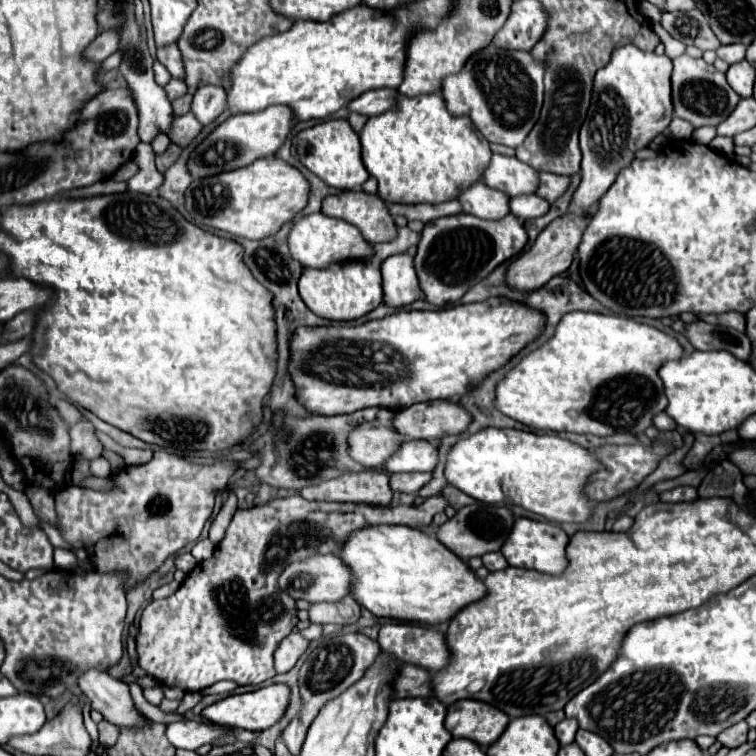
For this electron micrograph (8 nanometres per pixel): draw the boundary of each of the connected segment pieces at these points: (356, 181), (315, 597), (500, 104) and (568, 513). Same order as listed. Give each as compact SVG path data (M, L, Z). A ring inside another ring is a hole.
M326 120L312 128L306 128L298 132L292 138L292 154L298 158L310 172L314 172L320 180L324 180L332 188L340 190L352 190L356 186L362 186L368 180L368 170L362 164L360 158L360 138L348 124L348 120Z
M320 554L300 562L292 562L292 566L286 566L286 570L282 570L282 574L278 576L278 588L288 592L294 600L336 602L338 598L350 594L350 580L352 572L342 564L342 560L336 554Z
M488 44L474 52L458 74L450 74L442 80L442 96L452 114L468 114L472 118L488 142L516 148L526 140L526 134L530 134L540 118L538 114L544 102L544 70L548 70L548 66L546 60L536 60L532 52L502 50Z
M486 428L450 448L444 476L448 484L486 504L516 504L550 522L584 522L592 504L582 488L596 466L586 448L558 436Z

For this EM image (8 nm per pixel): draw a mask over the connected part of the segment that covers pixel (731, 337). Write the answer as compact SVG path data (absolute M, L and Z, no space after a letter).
M702 320L686 324L684 336L696 350L728 350L740 360L748 360L750 356L750 340L744 332L734 328L724 328L718 324L708 324Z

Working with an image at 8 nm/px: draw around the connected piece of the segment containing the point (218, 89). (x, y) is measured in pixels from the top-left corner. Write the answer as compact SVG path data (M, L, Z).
M202 86L192 100L192 114L200 124L210 124L226 108L226 92L222 86Z

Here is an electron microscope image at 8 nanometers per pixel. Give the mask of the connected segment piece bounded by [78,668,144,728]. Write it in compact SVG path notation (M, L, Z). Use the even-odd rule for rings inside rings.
M90 668L80 674L78 688L92 700L92 708L98 710L104 720L128 728L142 726L144 716L134 708L126 682L112 678L98 668Z

